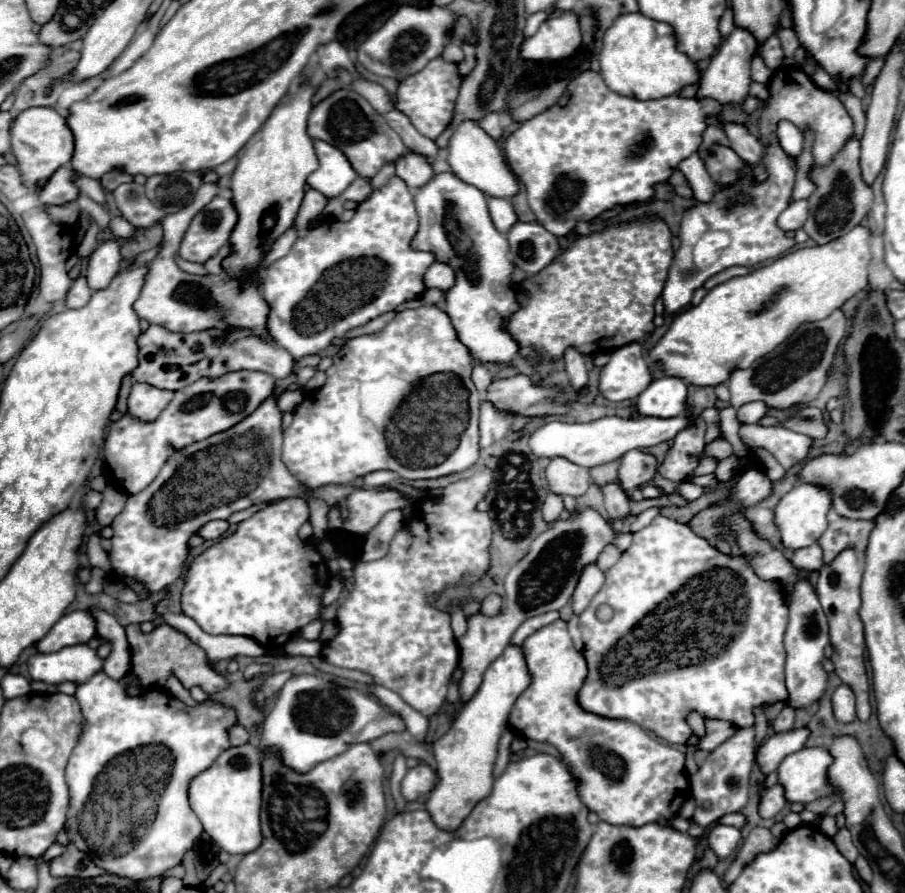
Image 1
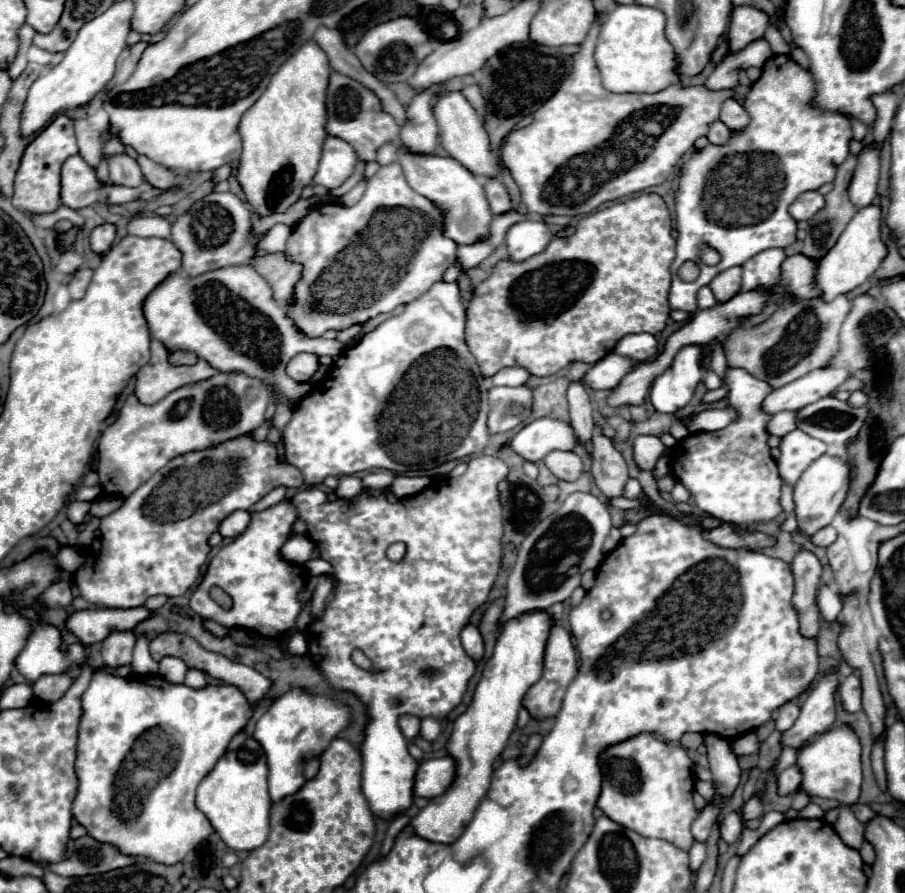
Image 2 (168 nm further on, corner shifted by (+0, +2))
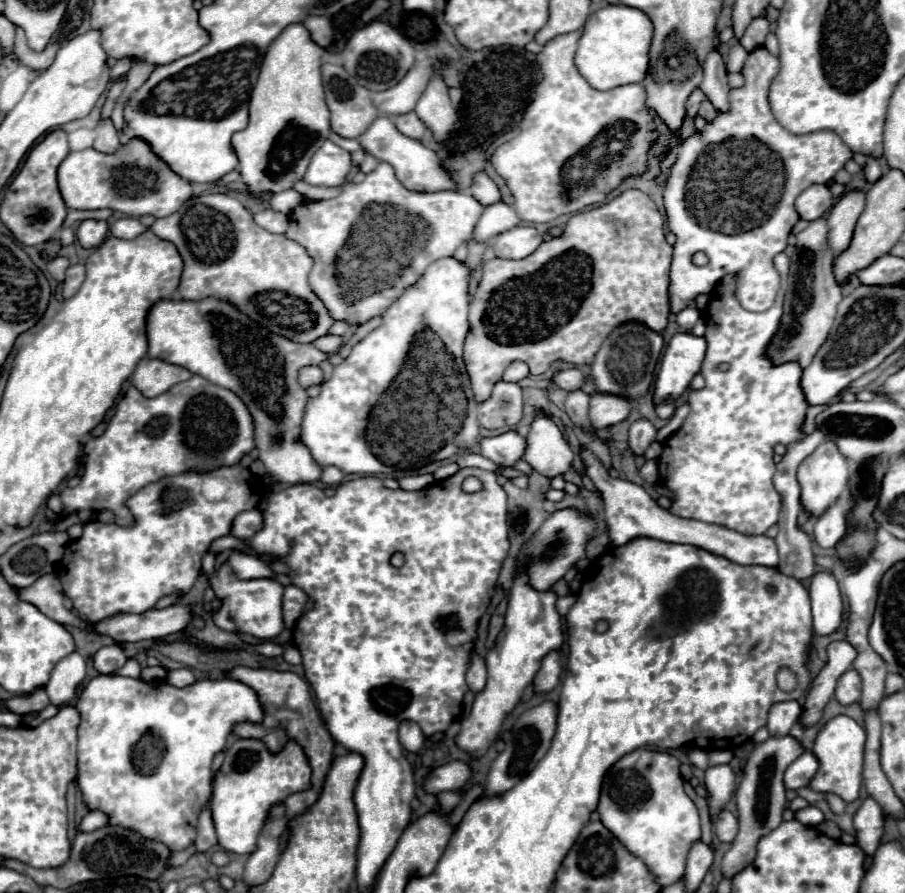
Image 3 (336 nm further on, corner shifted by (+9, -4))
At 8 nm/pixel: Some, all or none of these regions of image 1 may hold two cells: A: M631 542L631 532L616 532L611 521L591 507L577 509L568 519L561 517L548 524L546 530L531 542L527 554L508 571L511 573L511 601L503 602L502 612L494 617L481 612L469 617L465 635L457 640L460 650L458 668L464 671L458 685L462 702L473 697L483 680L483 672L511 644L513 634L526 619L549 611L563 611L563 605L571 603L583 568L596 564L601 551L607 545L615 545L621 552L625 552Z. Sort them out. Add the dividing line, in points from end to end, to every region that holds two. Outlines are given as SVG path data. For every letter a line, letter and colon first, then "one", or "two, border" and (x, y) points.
A: one

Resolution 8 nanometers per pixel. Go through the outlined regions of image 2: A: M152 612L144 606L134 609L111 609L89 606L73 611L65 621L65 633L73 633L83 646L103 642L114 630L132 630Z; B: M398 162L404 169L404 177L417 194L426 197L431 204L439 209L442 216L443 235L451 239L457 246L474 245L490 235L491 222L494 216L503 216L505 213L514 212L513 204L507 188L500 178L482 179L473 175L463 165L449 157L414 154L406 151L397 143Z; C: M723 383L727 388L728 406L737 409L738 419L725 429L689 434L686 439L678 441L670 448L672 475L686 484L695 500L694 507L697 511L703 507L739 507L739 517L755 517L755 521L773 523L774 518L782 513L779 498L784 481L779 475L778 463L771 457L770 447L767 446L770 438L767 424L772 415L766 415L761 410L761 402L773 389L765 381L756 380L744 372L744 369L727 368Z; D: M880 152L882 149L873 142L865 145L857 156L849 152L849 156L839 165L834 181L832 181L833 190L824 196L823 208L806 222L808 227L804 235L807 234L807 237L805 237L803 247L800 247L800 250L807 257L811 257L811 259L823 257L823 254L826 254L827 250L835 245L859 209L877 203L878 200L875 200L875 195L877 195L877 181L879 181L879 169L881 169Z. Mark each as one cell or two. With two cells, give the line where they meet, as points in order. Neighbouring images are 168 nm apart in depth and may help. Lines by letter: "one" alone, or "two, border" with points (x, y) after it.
A: one
B: two, border (484, 179), (483, 192), (487, 204), (494, 215)
C: one
D: two, border (857, 156), (847, 194), (860, 207)

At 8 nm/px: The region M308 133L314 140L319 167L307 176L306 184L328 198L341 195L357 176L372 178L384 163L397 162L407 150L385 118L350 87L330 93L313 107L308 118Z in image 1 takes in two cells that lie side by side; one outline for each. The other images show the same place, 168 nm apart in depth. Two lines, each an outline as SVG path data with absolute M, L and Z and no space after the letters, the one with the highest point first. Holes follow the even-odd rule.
M350 87L338 89L334 93L330 93L330 95L325 97L325 99L321 99L313 107L308 118L308 133L313 140L325 141L339 148L347 156L349 163L358 173L358 176L361 177L372 178L381 170L384 163L397 162L397 159L405 155L407 150L399 135L396 135L396 132L392 131L391 127L388 126L385 118L379 115L375 108L371 107L367 99L353 89L350 89Z
M314 140L314 148L319 167L307 176L306 184L325 197L338 197L354 183L358 173L339 148L320 140Z

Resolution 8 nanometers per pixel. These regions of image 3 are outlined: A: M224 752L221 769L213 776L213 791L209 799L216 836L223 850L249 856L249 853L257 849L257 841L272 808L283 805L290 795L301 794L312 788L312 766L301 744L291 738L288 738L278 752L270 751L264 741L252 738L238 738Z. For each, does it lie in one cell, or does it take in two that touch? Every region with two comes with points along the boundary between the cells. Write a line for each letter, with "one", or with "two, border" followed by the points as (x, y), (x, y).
A: one

